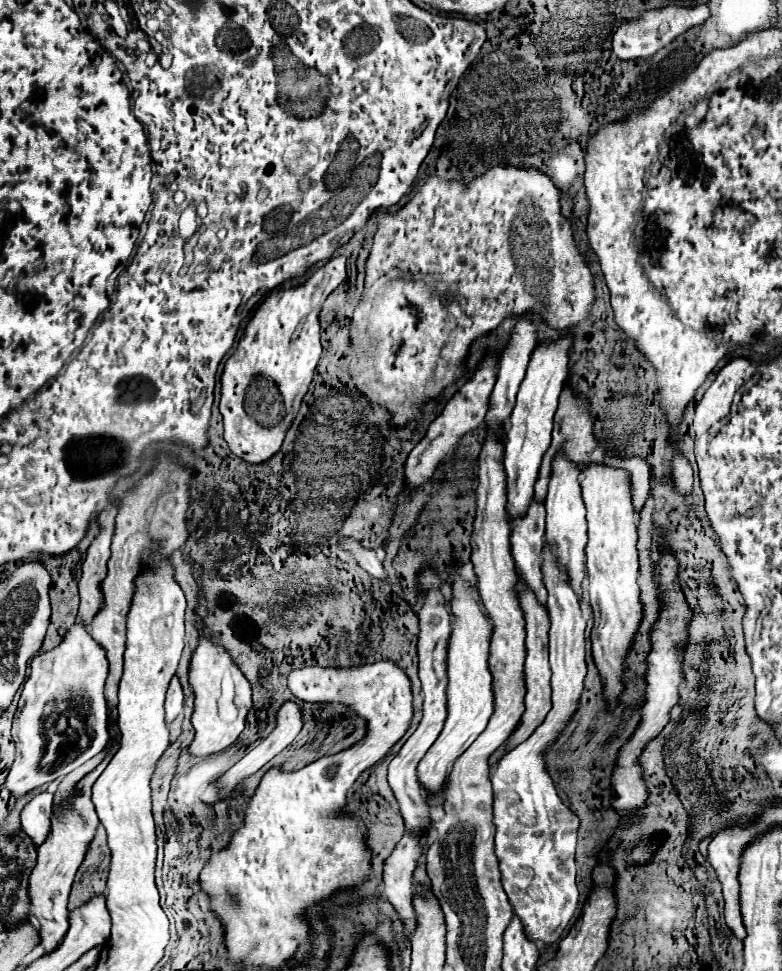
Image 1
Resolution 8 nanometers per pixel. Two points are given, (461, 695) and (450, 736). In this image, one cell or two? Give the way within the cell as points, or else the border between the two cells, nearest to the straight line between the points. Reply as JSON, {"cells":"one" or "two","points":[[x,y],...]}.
{"cells":"one","points":[[460,729]]}

